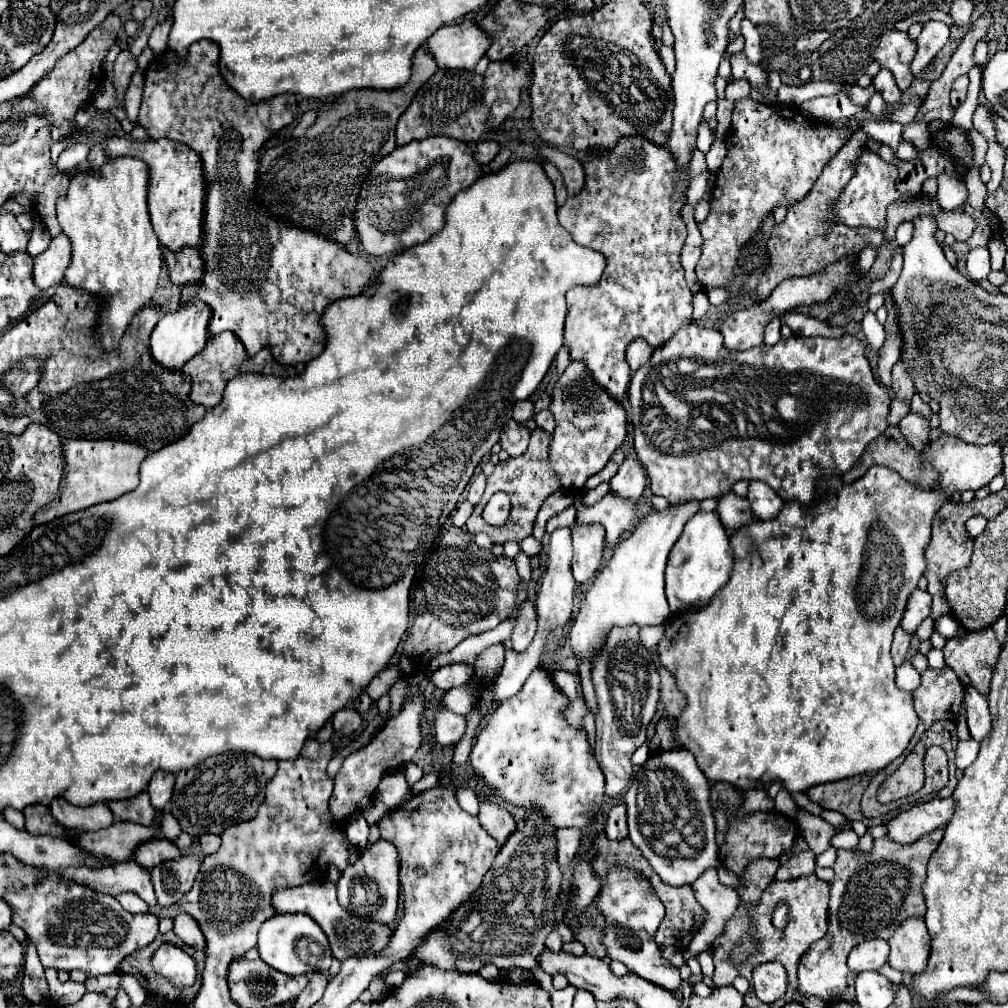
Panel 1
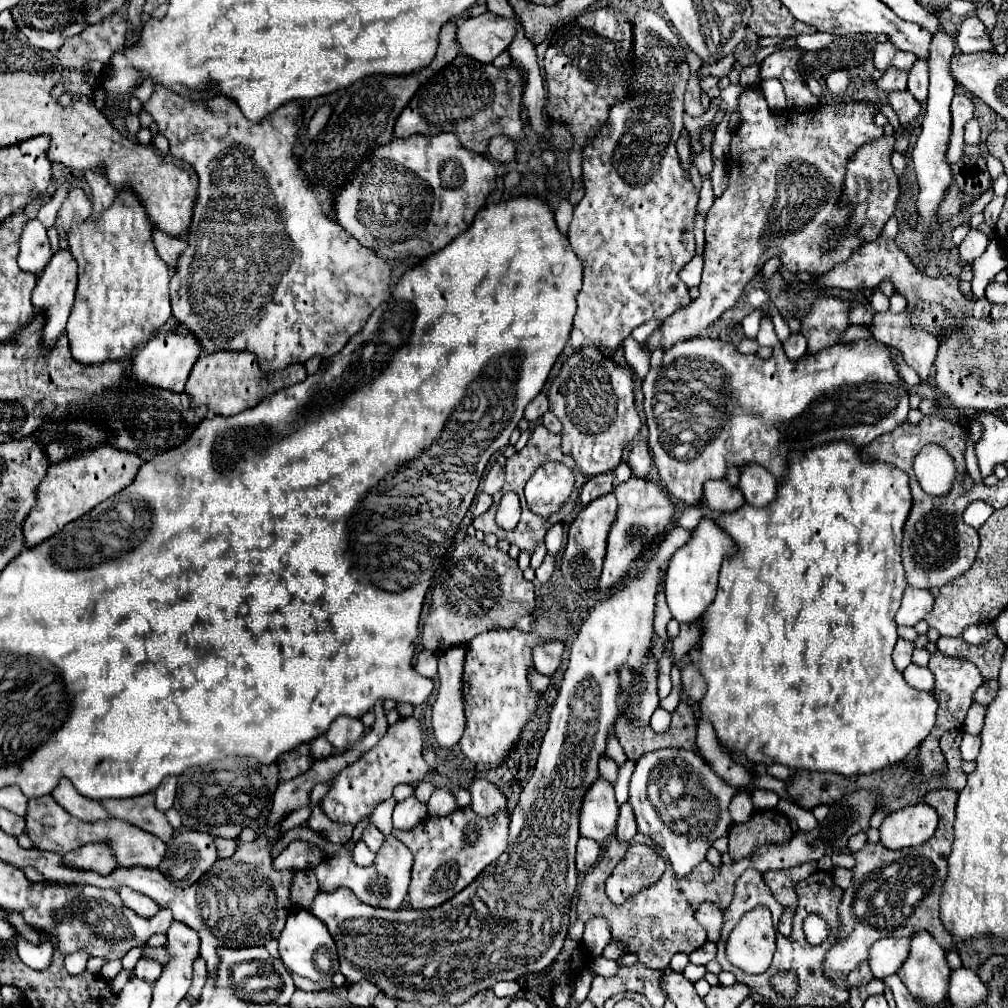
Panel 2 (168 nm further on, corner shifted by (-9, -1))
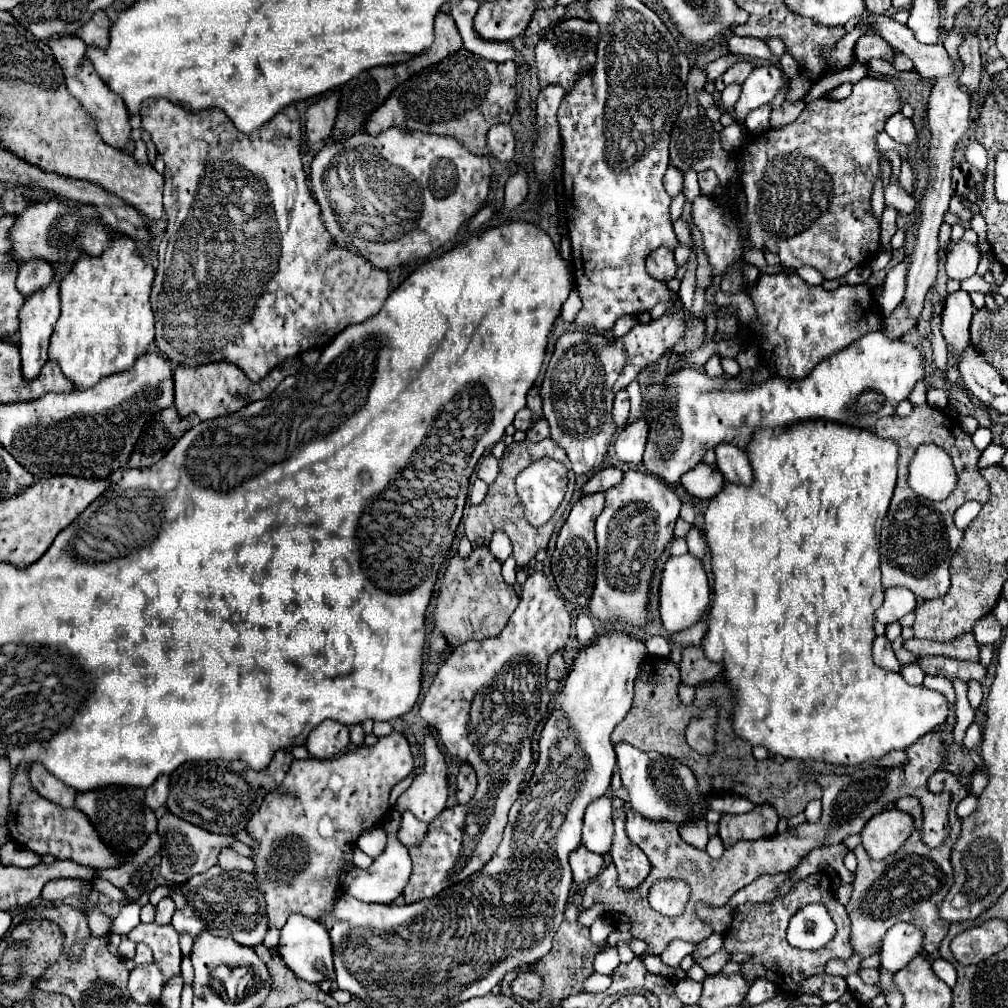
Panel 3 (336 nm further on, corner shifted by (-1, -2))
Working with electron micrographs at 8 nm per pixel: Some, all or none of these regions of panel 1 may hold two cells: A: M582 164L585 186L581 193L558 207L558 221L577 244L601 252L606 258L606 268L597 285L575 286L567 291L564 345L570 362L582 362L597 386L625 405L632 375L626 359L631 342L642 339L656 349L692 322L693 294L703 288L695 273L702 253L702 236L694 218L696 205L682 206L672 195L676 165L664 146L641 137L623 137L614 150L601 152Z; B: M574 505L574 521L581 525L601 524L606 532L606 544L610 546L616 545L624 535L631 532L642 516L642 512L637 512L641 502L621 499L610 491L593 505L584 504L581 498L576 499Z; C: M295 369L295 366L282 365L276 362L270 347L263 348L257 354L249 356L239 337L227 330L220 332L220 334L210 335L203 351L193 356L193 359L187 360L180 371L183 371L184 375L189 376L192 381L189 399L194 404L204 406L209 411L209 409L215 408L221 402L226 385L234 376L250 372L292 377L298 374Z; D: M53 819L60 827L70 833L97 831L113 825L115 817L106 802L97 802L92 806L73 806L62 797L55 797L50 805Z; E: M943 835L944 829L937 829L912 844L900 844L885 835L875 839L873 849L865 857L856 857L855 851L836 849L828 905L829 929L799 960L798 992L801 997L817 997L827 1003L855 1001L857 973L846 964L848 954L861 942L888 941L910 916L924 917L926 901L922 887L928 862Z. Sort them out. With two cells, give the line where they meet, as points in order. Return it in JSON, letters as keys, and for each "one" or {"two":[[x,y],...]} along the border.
{"A":{"two":[[683,206],[679,212],[686,235],[679,261],[692,294]]},"B":"one","C":"one","D":"one","E":"one"}

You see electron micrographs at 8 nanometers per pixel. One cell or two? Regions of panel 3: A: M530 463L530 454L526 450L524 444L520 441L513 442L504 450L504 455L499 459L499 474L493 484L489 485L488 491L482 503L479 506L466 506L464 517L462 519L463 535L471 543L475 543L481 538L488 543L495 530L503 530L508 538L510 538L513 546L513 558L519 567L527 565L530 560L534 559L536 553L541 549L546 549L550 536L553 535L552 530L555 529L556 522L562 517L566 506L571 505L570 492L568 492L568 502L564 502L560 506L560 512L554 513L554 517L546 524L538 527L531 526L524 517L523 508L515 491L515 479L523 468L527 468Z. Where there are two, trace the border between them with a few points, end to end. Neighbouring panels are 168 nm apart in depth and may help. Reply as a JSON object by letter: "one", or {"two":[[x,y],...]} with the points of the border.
{"A":"one"}

